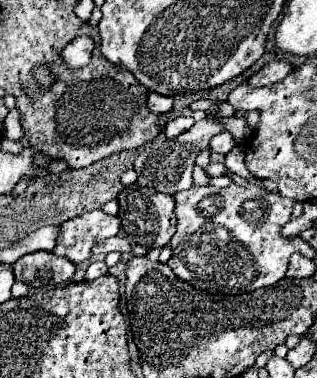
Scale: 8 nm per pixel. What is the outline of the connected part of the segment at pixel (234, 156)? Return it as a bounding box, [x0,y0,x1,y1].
[224,145,253,179]

